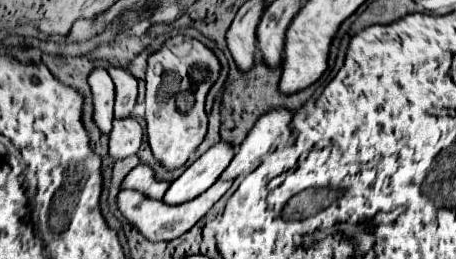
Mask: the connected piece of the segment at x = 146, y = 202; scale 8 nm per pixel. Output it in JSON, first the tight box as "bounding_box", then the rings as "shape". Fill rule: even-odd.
{"bounding_box":[117,181,231,243],"shape":[[[217,181],[215,185],[211,185],[205,193],[201,193],[199,197],[181,203],[181,205],[165,205],[163,201],[155,201],[145,197],[139,191],[131,191],[131,189],[121,189],[117,195],[117,209],[121,211],[121,215],[127,219],[127,223],[131,223],[143,237],[147,237],[153,243],[159,241],[173,241],[177,237],[181,237],[183,233],[187,233],[219,199],[221,195],[231,187],[231,181]]]}

